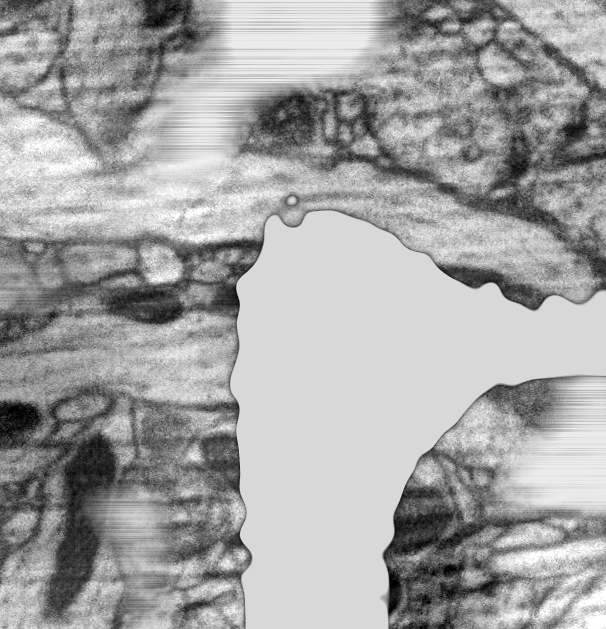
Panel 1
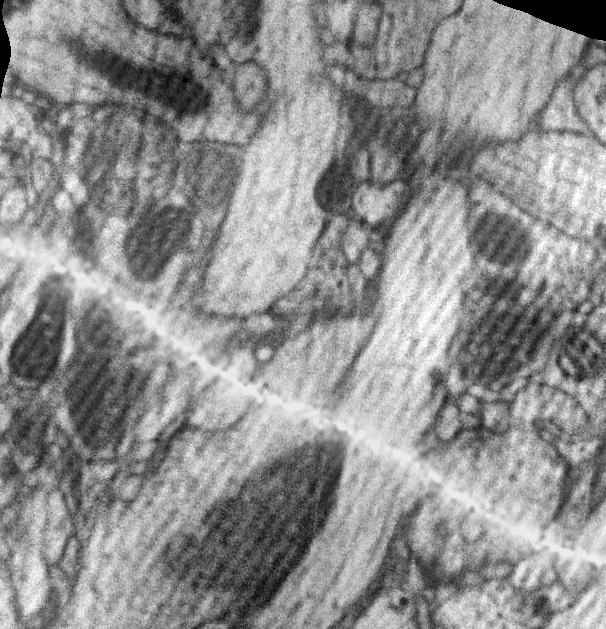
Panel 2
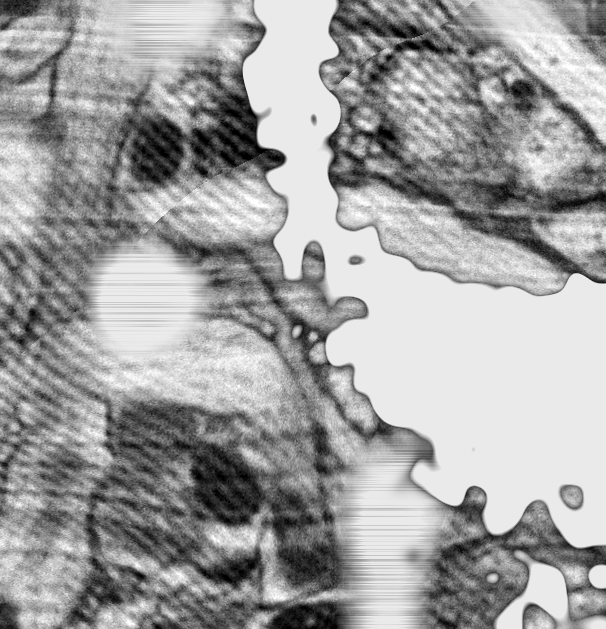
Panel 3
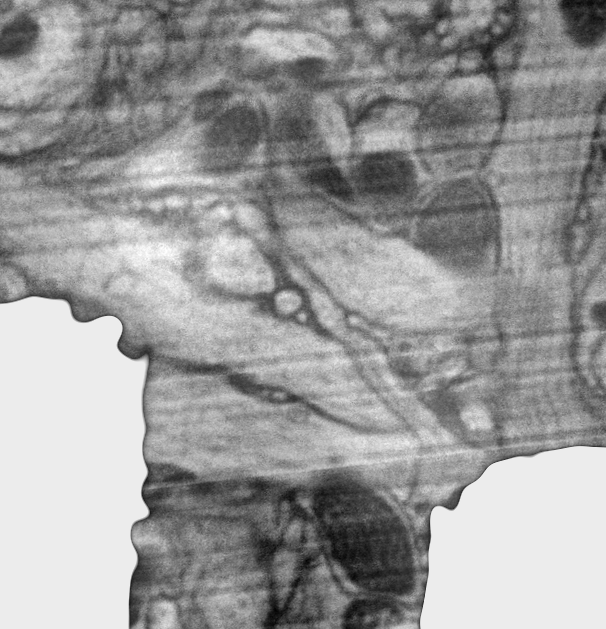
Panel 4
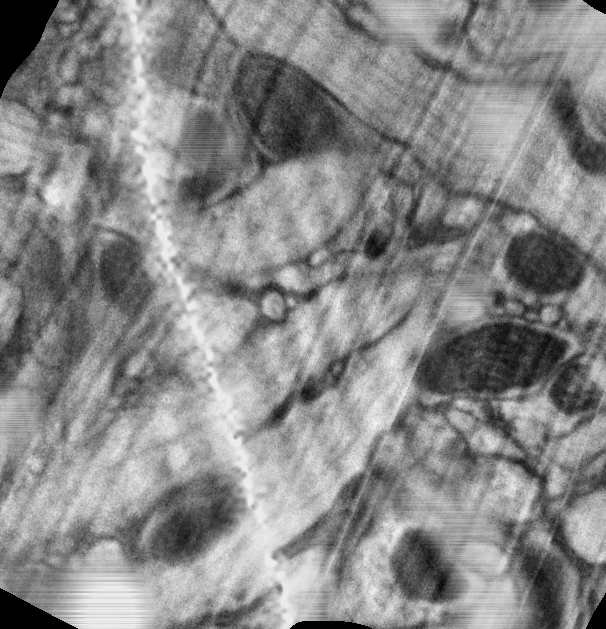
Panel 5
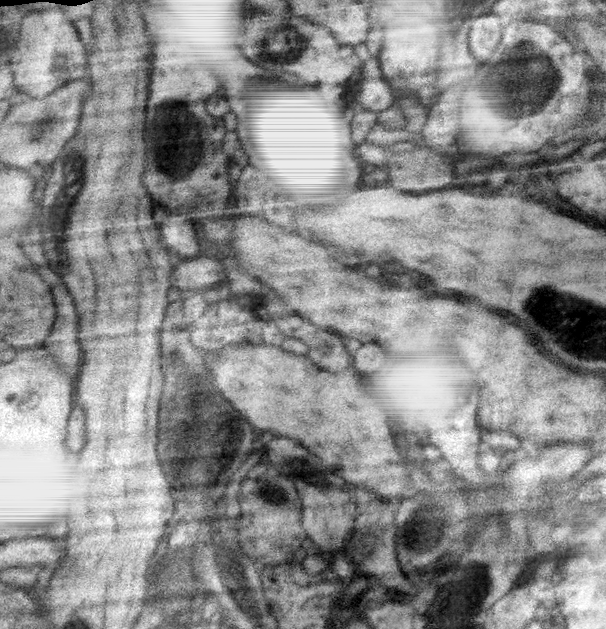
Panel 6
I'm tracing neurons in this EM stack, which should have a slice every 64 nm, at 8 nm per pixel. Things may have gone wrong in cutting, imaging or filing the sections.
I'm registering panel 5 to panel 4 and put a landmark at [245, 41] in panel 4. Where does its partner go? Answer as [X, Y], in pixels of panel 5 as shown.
[50, 209]

